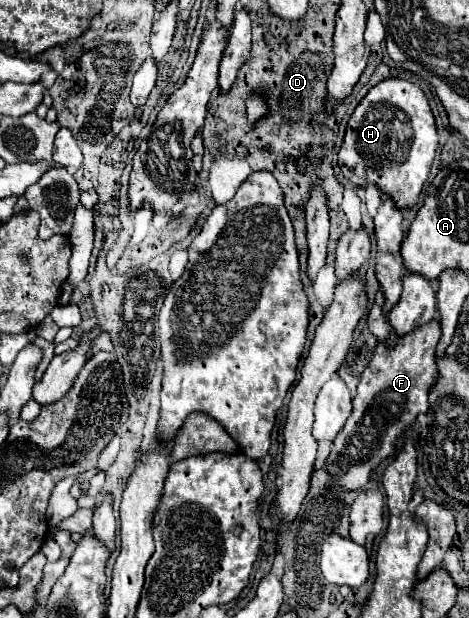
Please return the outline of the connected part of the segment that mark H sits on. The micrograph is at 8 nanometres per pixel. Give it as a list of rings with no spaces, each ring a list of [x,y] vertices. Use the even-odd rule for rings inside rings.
[[[385,79],[369,89],[353,111],[339,149],[339,167],[355,187],[375,185],[383,201],[391,199],[397,209],[411,209],[419,203],[435,149],[435,117],[425,93],[405,79]]]

